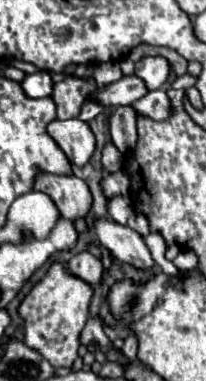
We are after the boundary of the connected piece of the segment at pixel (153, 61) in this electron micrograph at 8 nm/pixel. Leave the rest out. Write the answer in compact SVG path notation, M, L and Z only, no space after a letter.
M152 56L136 62L136 70L134 70L134 74L144 80L148 90L162 88L168 78L168 72L170 72L168 60L166 58L152 58Z

